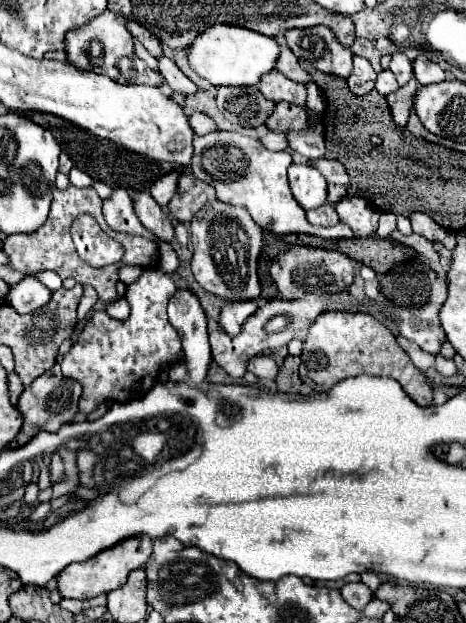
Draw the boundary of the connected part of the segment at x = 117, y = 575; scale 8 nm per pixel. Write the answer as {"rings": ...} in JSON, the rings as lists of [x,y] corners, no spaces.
{"rings":[[[136,537],[134,541],[124,541],[122,545],[114,545],[114,549],[108,549],[106,553],[98,553],[98,557],[92,557],[84,563],[70,563],[62,573],[58,573],[58,591],[64,599],[92,599],[100,593],[110,593],[114,589],[120,589],[128,573],[144,567],[148,557],[152,553],[152,541],[148,537]]]}

